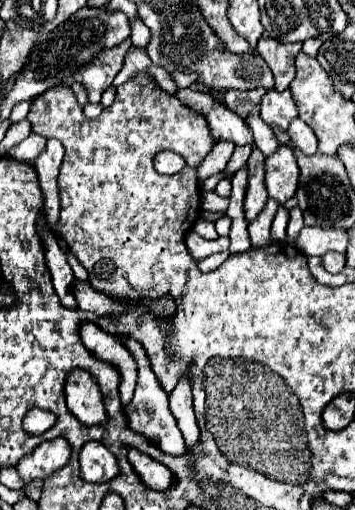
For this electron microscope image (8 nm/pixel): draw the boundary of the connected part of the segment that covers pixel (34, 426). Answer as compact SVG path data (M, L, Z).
M29 409L29 413L23 417L23 429L29 435L43 435L55 425L55 415L43 409Z

